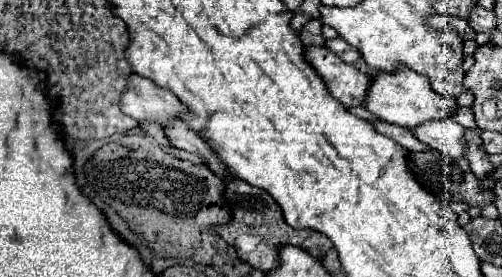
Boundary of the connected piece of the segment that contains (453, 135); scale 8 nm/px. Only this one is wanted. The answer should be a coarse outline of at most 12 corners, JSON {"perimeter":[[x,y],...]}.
{"perimeter":[[452,118],[410,132],[448,156],[464,154],[464,128]]}

